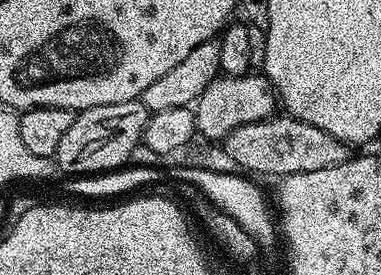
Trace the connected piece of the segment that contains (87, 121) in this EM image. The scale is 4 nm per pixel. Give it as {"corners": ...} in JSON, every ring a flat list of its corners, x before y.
{"corners":[[143,100,110,103,77,112,70,131,58,143,55,162,59,172,68,175,99,175,127,166,132,152,141,148,144,128,150,114]]}

